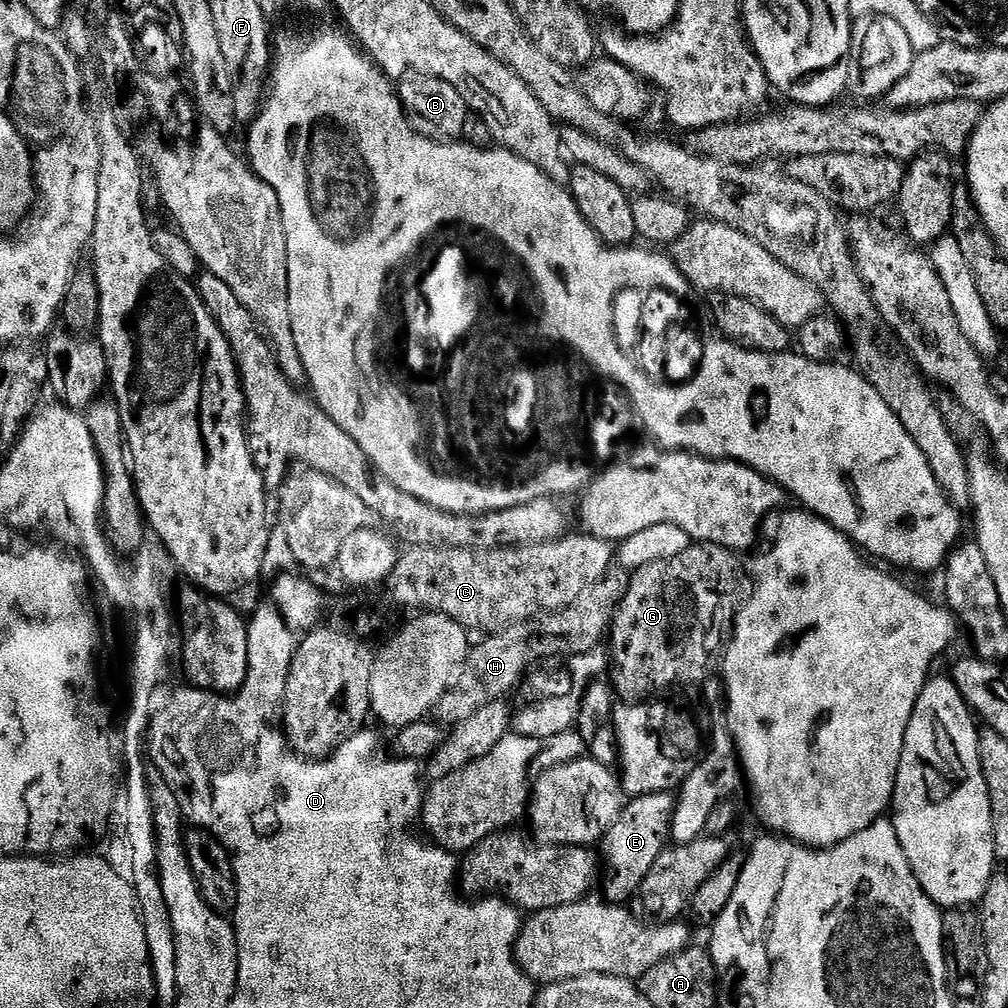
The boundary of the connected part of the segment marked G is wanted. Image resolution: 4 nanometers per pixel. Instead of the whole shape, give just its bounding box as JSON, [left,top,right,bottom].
[610,542,742,702]

